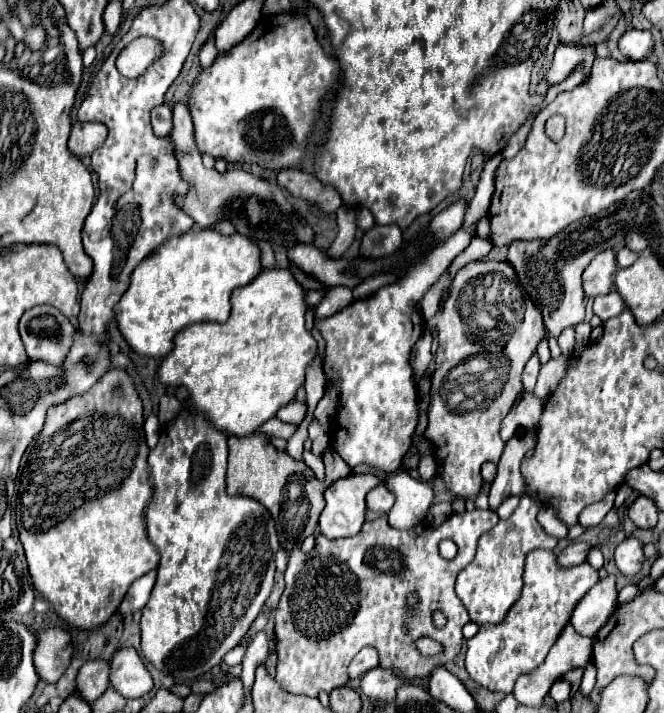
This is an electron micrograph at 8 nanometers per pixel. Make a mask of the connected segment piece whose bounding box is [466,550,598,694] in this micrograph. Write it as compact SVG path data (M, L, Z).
M532 550L526 556L524 588L508 616L500 624L480 626L478 634L470 638L466 650L466 670L472 680L492 692L510 694L520 674L538 668L552 644L570 622L576 602L598 582L598 572L588 564L560 568L552 562L552 550Z

